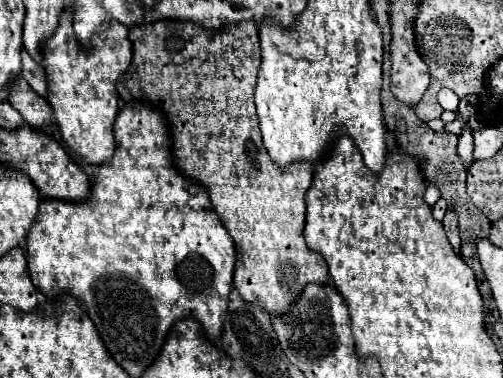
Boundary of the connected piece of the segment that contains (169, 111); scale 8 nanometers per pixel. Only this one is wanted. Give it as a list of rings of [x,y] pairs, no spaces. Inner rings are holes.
[[[155,21],[135,25],[129,29],[133,61],[127,73],[119,77],[117,91],[123,103],[145,103],[163,113],[171,135],[175,167],[183,177],[189,177],[207,189],[213,209],[235,241],[237,265],[233,287],[245,301],[263,307],[271,317],[279,317],[295,303],[305,285],[327,285],[329,271],[323,257],[311,251],[303,239],[305,197],[313,183],[313,165],[291,165],[291,169],[279,169],[273,165],[261,141],[253,103],[261,65],[257,33],[259,31],[253,21],[229,23],[219,31],[207,31],[191,21]]]

